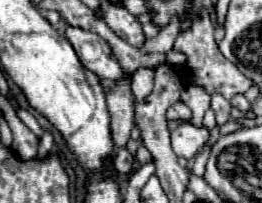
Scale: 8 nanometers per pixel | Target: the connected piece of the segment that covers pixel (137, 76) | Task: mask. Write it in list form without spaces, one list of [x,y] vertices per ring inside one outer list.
[[[145,66],[145,68],[137,68],[133,72],[133,80],[131,80],[131,92],[133,96],[137,96],[137,100],[145,98],[151,90],[153,90],[153,68]]]

